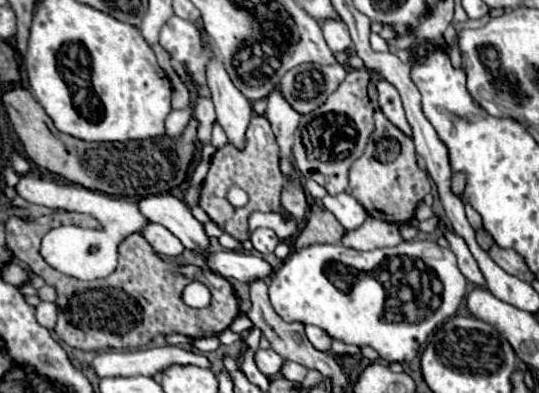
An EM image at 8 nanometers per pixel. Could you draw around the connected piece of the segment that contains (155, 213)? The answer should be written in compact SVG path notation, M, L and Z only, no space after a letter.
M150 195L138 203L140 211L154 223L164 225L172 231L184 247L204 255L210 247L210 237L204 231L204 225L190 213L190 209L172 195Z

